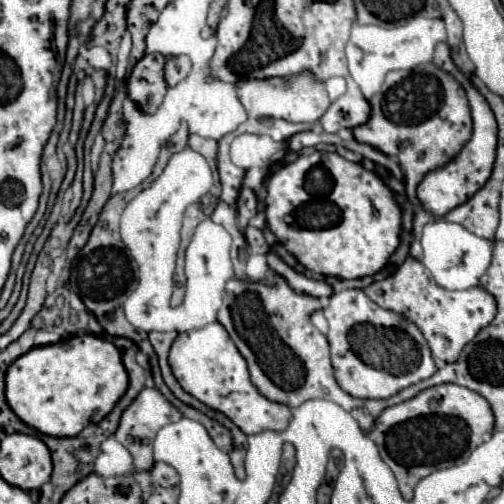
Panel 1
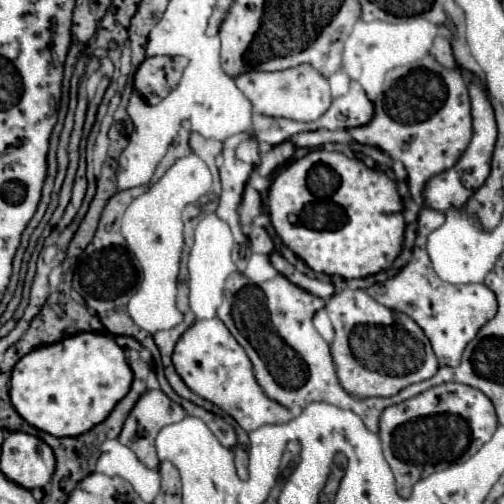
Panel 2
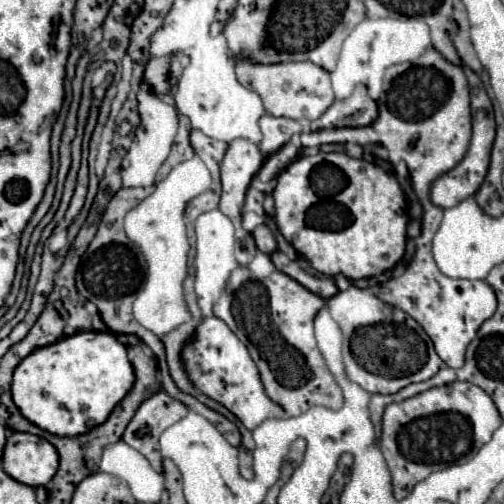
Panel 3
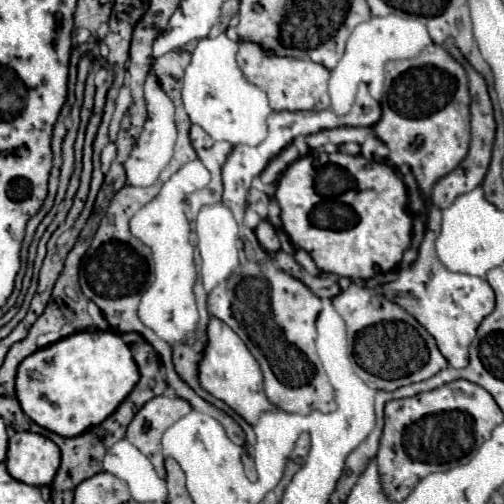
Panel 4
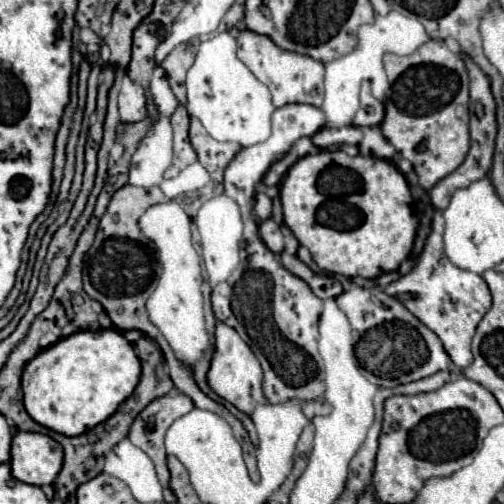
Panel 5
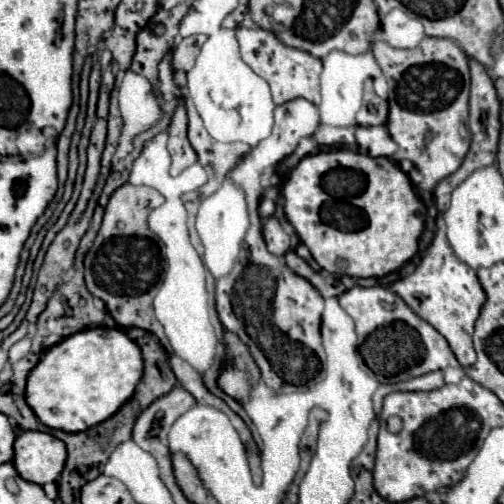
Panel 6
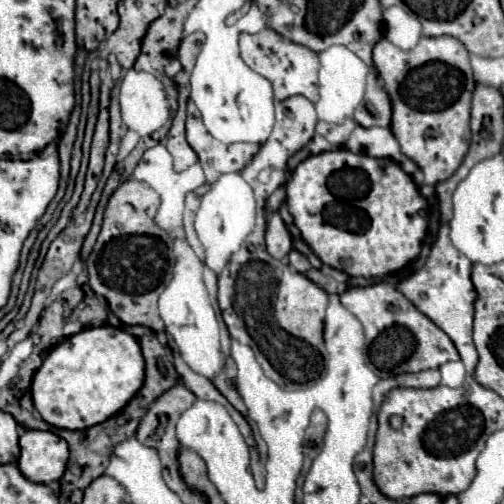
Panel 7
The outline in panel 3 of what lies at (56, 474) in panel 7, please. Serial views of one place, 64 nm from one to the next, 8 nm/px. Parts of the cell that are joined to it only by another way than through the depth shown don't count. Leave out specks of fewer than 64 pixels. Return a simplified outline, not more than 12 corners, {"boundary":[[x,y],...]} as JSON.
{"boundary":[[12,432],[4,470],[32,488],[58,470],[54,446],[28,432]]}

